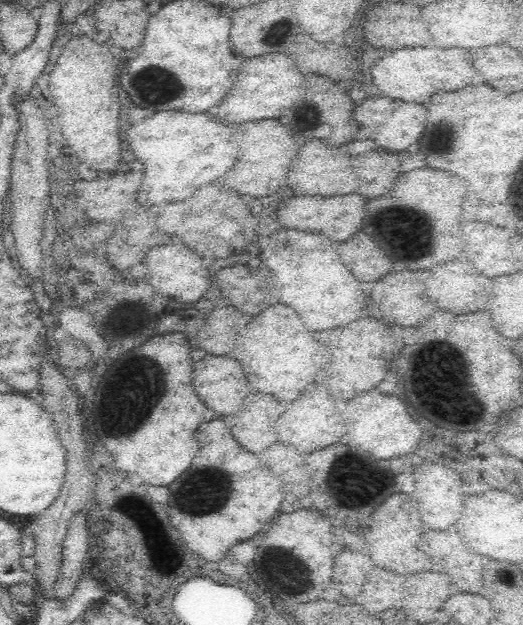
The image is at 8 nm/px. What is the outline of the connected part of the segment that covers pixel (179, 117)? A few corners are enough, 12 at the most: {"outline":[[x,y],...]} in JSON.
{"outline":[[159,112],[127,130],[137,202],[185,200],[237,160],[211,114]]}

